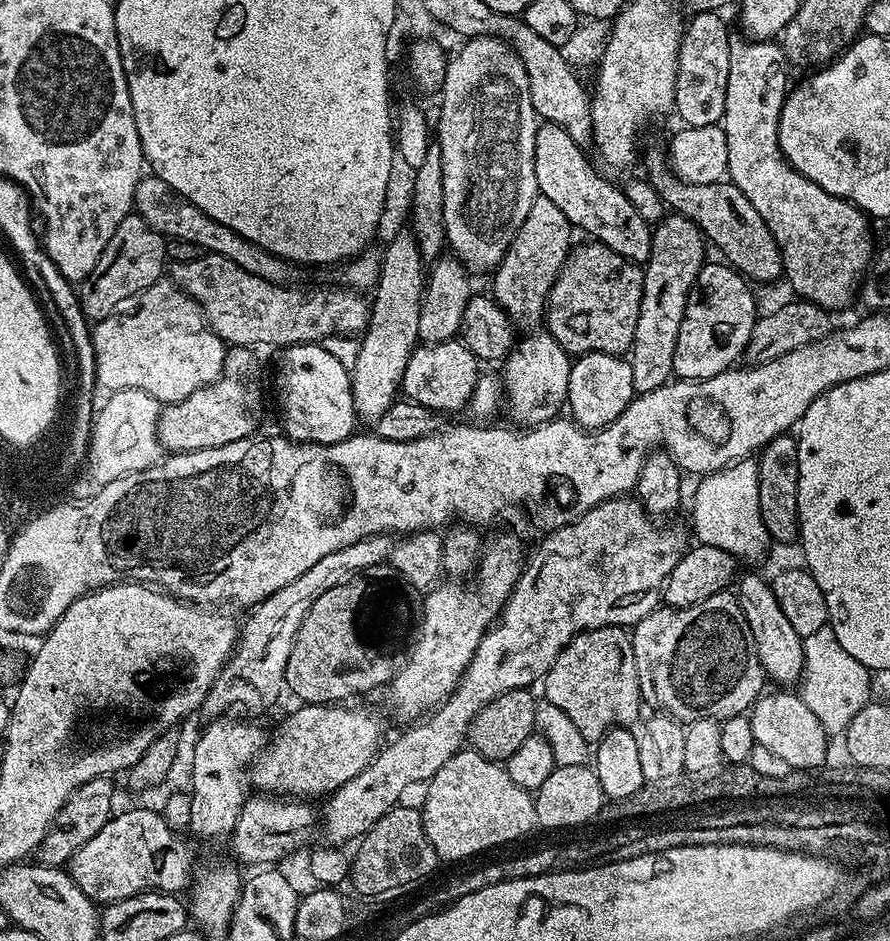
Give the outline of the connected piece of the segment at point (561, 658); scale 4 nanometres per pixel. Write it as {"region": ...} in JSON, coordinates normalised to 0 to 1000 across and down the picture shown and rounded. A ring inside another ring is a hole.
{"region":[[[669,667],[644,676],[611,717],[610,731],[610,743],[627,750],[663,789],[672,789],[688,774],[710,772],[719,761],[721,741],[707,668]]]}

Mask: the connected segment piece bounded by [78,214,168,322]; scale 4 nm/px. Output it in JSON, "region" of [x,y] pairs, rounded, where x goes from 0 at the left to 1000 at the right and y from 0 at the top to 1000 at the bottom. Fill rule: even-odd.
{"region":[[[146,227],[128,244],[128,253],[119,257],[110,283],[89,303],[88,311],[91,327],[100,341],[107,342],[119,338],[142,317],[155,312],[185,292],[189,276],[189,260],[185,252],[172,244],[160,231]],[[185,281],[185,285],[184,285]]]}

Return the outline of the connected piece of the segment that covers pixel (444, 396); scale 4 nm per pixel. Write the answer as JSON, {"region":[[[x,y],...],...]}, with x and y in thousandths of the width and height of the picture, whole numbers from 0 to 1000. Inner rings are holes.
{"region":[[[509,359],[496,366],[476,366],[463,373],[461,385],[456,385],[456,397],[452,417],[466,429],[479,431],[488,439],[520,439],[526,433],[533,410],[542,399],[540,384],[535,382],[525,366]]]}

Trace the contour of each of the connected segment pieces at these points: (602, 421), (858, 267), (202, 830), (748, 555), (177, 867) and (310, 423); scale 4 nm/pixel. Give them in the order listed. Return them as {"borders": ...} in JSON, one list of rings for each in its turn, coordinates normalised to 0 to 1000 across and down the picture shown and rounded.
{"borders":[[[[657,374],[643,384],[640,410],[636,426],[642,445],[653,455],[669,457],[690,448],[708,431],[711,421],[716,420],[707,384],[701,378],[687,378],[680,374]]],[[[835,36],[820,37],[820,79],[816,83],[816,117],[811,129],[811,135],[816,142],[816,164],[818,165],[817,190],[825,198],[829,198],[829,202],[834,202],[834,206],[838,206],[838,210],[843,210],[843,219],[847,219],[847,223],[852,223],[852,227],[856,227],[856,236],[861,236],[861,240],[865,240],[865,249],[870,249],[870,253],[876,262],[876,277],[881,281],[881,293],[883,298],[890,301],[890,306],[894,309],[891,311],[927,329],[948,327],[957,318],[960,320],[963,318],[971,300],[971,290],[974,289],[976,281],[982,275],[980,242],[975,239],[978,234],[970,223],[961,221],[953,213],[942,210],[937,206],[928,206],[928,202],[924,202],[924,198],[919,198],[915,193],[910,193],[910,189],[897,185],[897,181],[892,181],[892,176],[888,176],[888,172],[879,164],[876,158],[876,122],[879,121],[881,104],[888,97],[885,71],[888,71],[888,68],[883,63],[883,56],[875,46],[867,43],[846,43]]],[[[243,763],[220,786],[216,795],[216,837],[213,836],[213,874],[215,886],[229,893],[247,893],[260,889],[263,878],[270,868],[275,850],[280,849],[281,813],[292,802],[299,790],[299,778],[288,769],[278,769],[274,763]]],[[[845,487],[831,489],[829,492],[812,497],[810,501],[794,503],[788,507],[789,512],[780,525],[780,565],[785,577],[806,580],[828,593],[845,597],[856,594],[867,580],[867,573],[855,550],[855,538],[852,532],[852,497],[853,492]]],[[[148,859],[145,863],[131,862],[125,871],[81,909],[79,915],[79,930],[81,935],[103,955],[109,963],[120,963],[133,959],[137,954],[153,952],[157,948],[191,948],[202,950],[215,940],[218,934],[216,922],[216,901],[206,893],[207,888],[192,881],[184,872],[181,864],[174,859]]],[[[363,365],[326,366],[315,378],[315,396],[310,400],[310,417],[315,420],[315,446],[319,450],[318,462],[335,472],[374,472],[391,467],[401,458],[402,443],[398,436],[394,407],[382,408],[384,392],[372,369]]]]}

